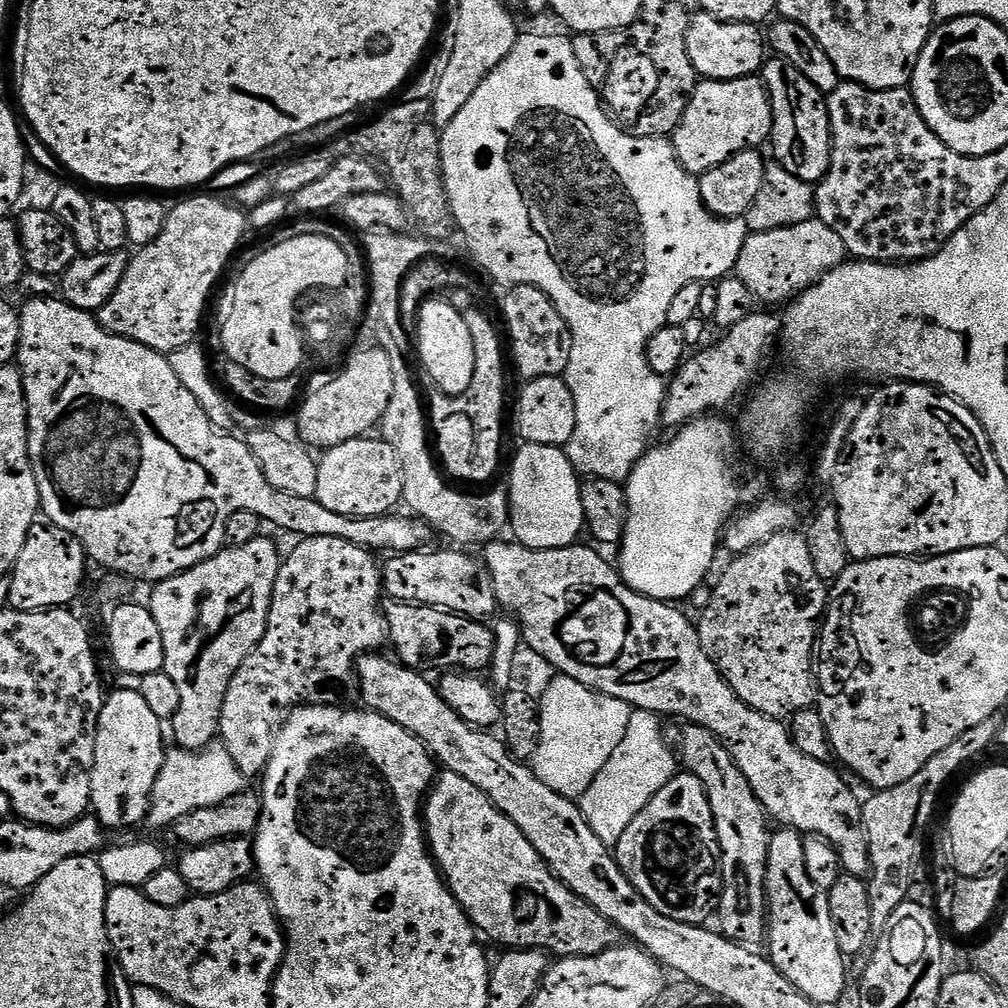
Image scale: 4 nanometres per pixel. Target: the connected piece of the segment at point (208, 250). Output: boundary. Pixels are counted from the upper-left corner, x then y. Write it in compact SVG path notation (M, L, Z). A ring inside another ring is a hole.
M192 196L181 204L172 204L162 234L129 259L126 274L118 290L100 307L98 319L105 330L130 338L155 352L171 354L197 339L196 331L204 320L204 307L216 279L224 272L228 259L236 252L246 229L246 216L235 203L227 204L216 196Z

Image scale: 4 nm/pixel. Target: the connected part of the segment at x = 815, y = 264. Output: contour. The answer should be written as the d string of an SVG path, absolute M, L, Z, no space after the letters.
M813 218L782 230L751 233L736 263L734 276L753 291L757 301L783 305L806 291L811 284L819 282L845 260L842 238L838 238L833 228Z

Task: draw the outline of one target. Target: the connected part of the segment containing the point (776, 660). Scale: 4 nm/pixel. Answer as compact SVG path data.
M800 530L779 532L774 534L774 538L754 546L749 552L732 558L728 564L728 569L721 574L720 581L713 586L712 597L709 598L708 605L705 606L700 620L698 619L702 650L706 650L710 662L714 662L714 666L720 671L722 678L730 686L730 690L734 690L734 694L738 694L738 698L742 698L742 702L746 702L746 706L758 710L763 716L791 718L796 712L813 707L818 700L818 680L814 675L814 657L818 652L818 625L821 623L829 603L830 588L825 580L820 577L818 570L814 570L814 558L810 558L810 542L807 535Z

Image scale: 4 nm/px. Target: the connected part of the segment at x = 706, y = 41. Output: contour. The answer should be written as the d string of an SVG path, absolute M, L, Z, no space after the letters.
M696 14L688 31L688 53L697 77L705 80L737 80L743 76L756 76L766 63L766 36L755 24L731 24L707 14Z

